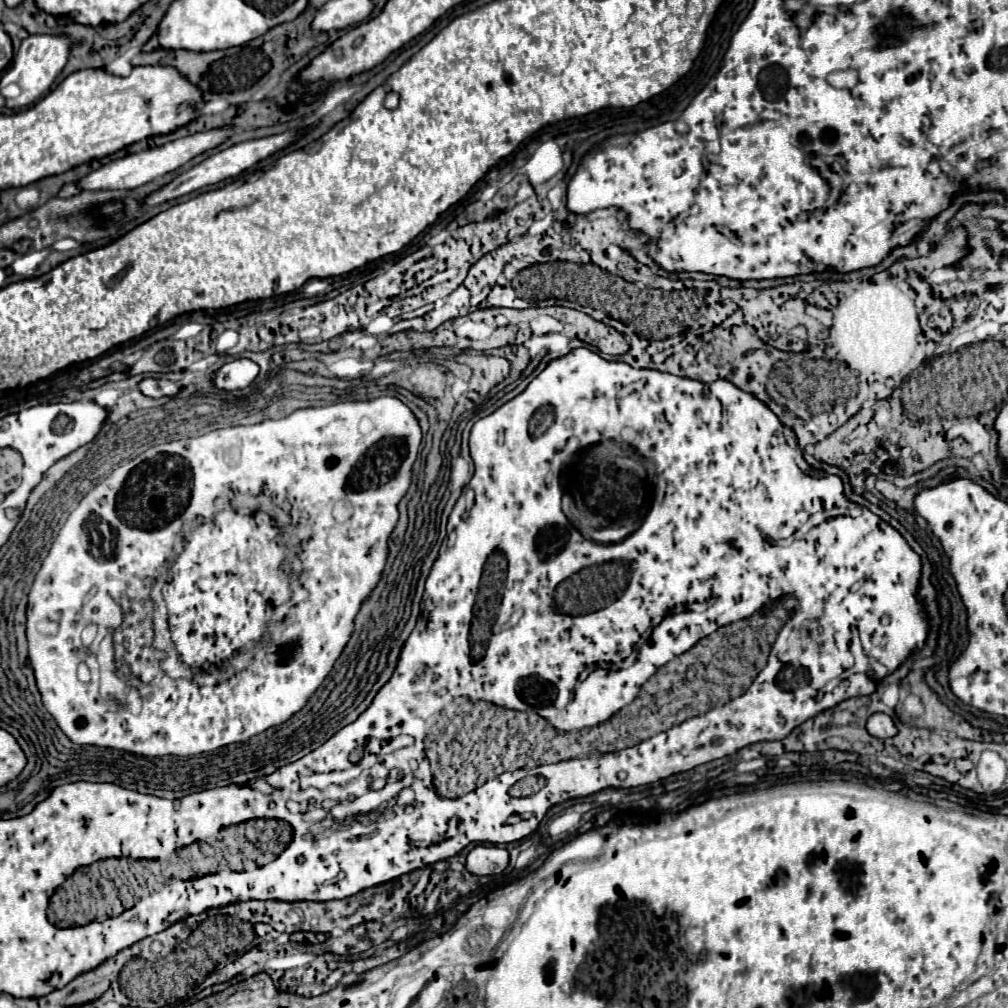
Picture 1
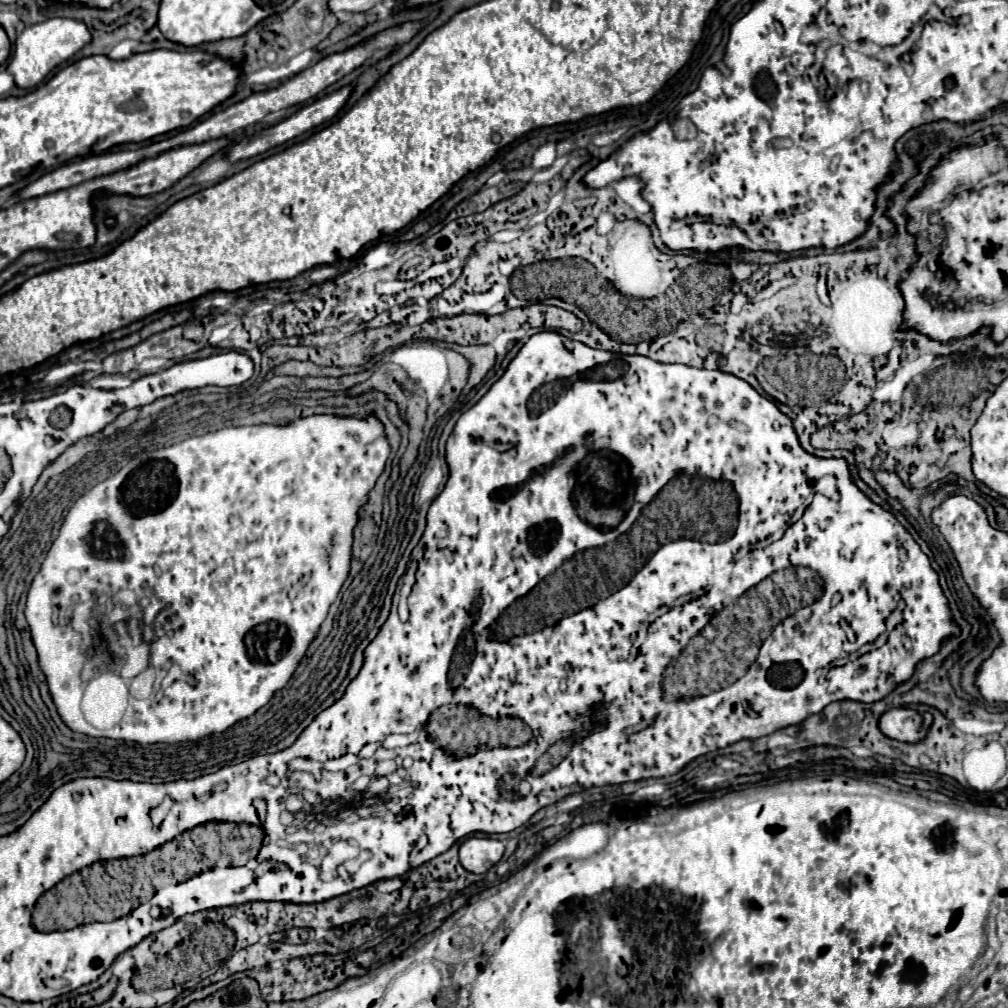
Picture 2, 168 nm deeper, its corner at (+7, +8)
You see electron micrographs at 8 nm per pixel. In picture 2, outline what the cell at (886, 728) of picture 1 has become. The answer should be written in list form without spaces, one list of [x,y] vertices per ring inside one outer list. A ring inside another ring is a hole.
[[[888,709],[878,719],[878,727],[886,737],[906,743],[914,743],[920,737],[924,737],[930,723],[932,723],[930,713],[926,713],[924,721],[924,715],[912,709]]]

